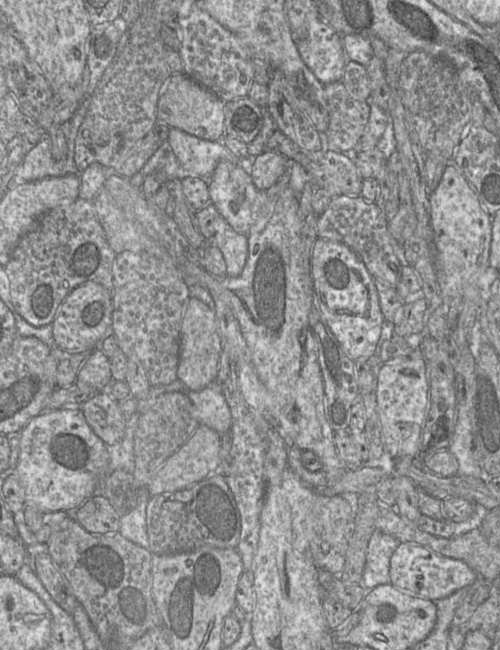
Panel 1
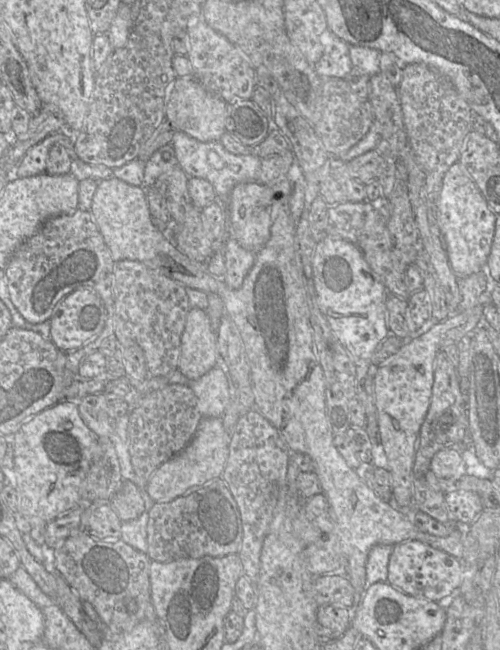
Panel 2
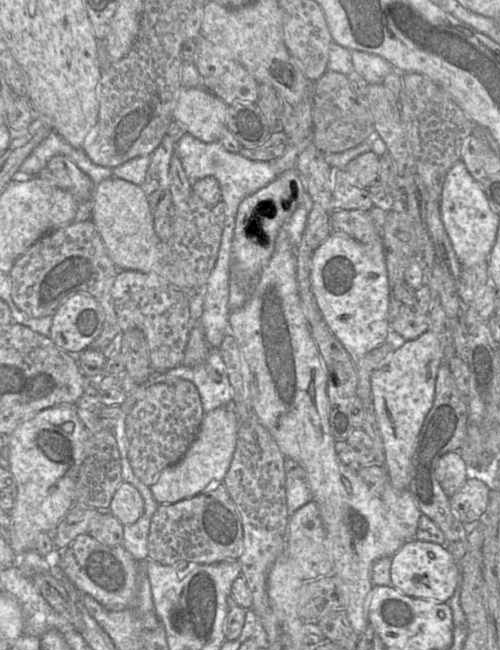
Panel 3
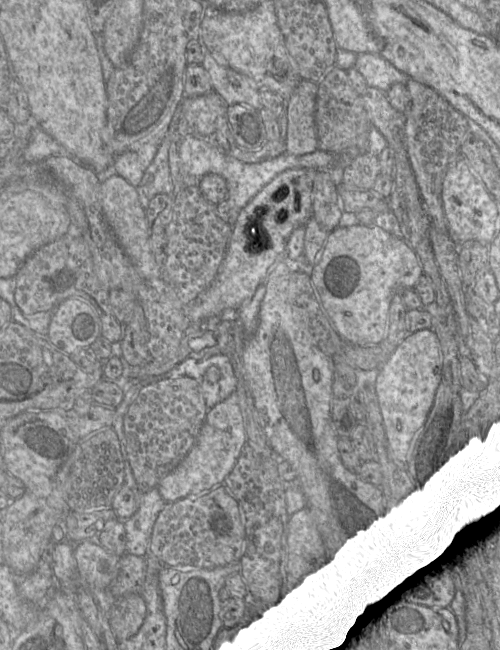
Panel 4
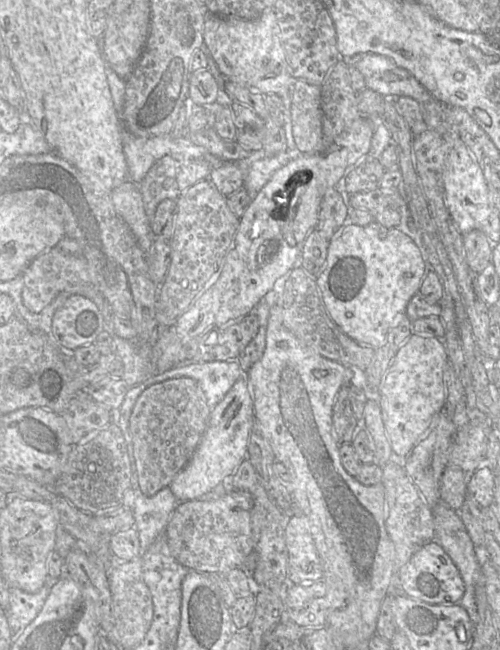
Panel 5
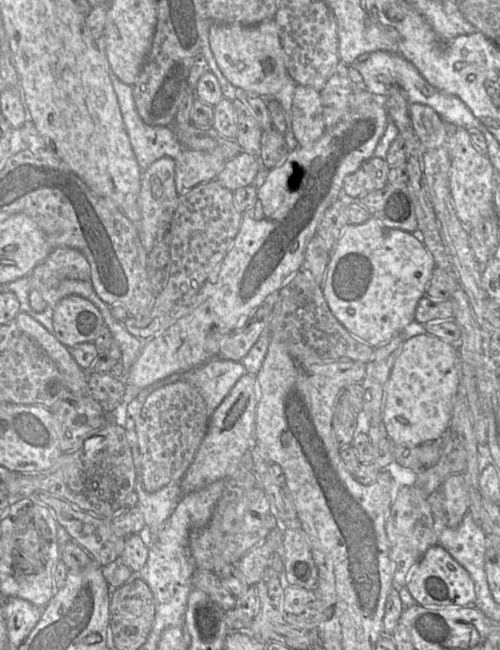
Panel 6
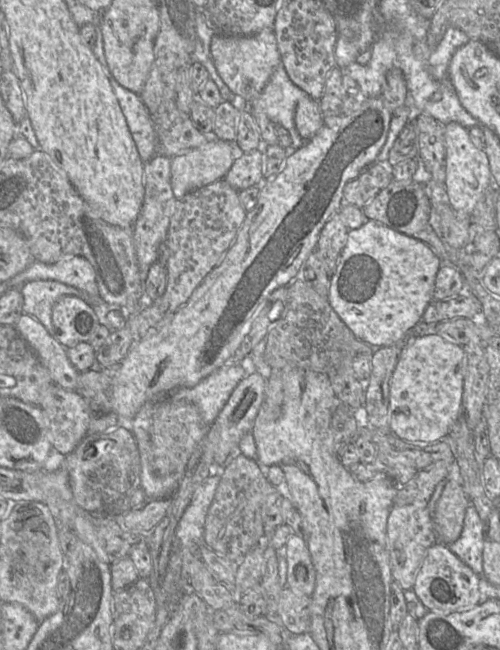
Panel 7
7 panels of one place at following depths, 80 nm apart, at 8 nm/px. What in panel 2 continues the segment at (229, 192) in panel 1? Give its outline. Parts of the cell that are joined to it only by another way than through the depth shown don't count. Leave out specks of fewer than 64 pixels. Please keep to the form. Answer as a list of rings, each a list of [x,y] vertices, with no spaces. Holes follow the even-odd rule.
[[[287,177],[278,178],[270,184],[255,181],[237,184],[231,191],[228,201],[231,236],[243,248],[255,254],[269,240],[271,226],[279,210],[288,206],[292,190],[293,182]]]

